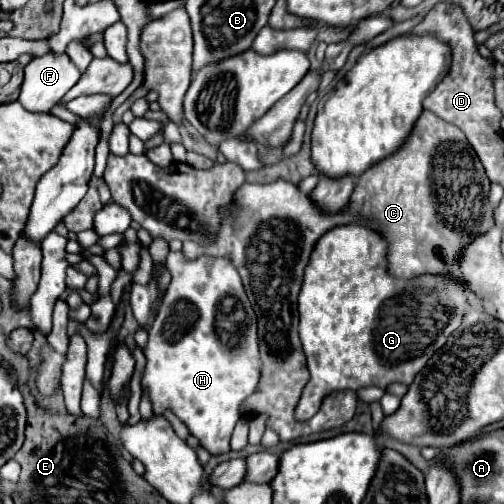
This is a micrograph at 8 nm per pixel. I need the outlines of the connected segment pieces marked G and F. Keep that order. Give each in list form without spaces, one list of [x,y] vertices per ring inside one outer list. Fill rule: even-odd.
[[[344,224],[344,226],[336,226],[332,230],[328,230],[320,240],[318,244],[314,246],[312,250],[312,256],[310,256],[310,264],[306,266],[306,274],[304,274],[304,284],[302,284],[302,290],[300,290],[300,296],[298,296],[298,310],[300,310],[300,324],[298,324],[298,332],[300,332],[300,340],[302,340],[302,346],[304,346],[304,352],[306,352],[306,358],[308,358],[308,370],[310,370],[310,382],[306,384],[304,392],[302,392],[302,398],[298,402],[298,408],[296,408],[296,418],[298,420],[308,420],[312,418],[322,400],[336,392],[336,390],[358,390],[358,388],[364,388],[364,386],[380,386],[380,388],[386,388],[388,384],[392,382],[402,382],[402,384],[410,384],[414,380],[414,376],[426,366],[426,362],[432,358],[434,352],[438,352],[448,336],[462,324],[462,318],[464,318],[464,312],[466,312],[466,282],[464,280],[458,280],[458,278],[448,278],[448,276],[420,276],[420,278],[410,278],[410,280],[398,280],[394,278],[392,274],[388,274],[388,242],[382,234],[378,234],[376,230],[372,230],[370,226],[366,224]],[[442,290],[448,290],[450,294],[442,294]]]
[[[44,54],[24,68],[18,102],[32,112],[50,112],[52,106],[76,84],[80,71],[67,54]]]

